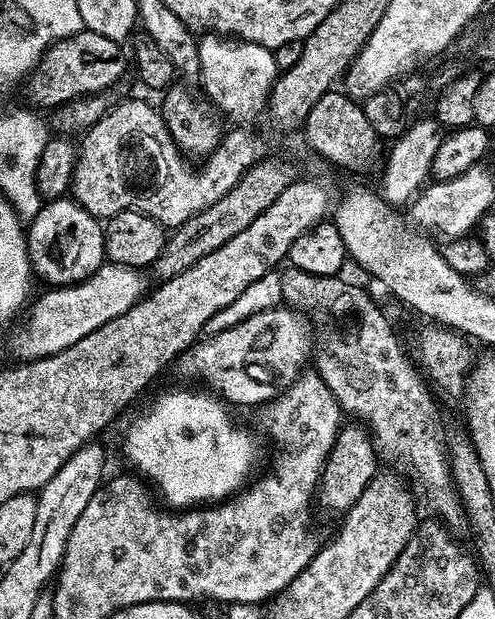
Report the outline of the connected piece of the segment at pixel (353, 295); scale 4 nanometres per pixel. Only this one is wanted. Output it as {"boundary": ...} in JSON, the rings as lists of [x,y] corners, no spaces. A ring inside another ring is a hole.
{"boundary":[[[287,267],[282,270],[283,279],[283,300],[288,306],[294,307],[300,311],[306,311],[312,318],[318,319],[318,317],[355,317],[355,325],[351,325],[346,329],[343,325],[319,325],[317,329],[317,372],[320,377],[325,379],[325,383],[339,403],[339,408],[343,410],[344,414],[348,418],[358,419],[366,425],[374,442],[375,448],[382,460],[396,461],[399,465],[407,466],[409,472],[419,480],[419,485],[423,488],[423,497],[427,500],[427,505],[436,513],[440,522],[446,523],[452,530],[458,531],[458,529],[467,529],[469,525],[469,518],[467,515],[467,509],[463,505],[462,499],[459,497],[459,490],[455,487],[455,480],[451,474],[451,458],[447,452],[447,434],[448,430],[443,429],[443,417],[439,414],[439,405],[435,402],[434,397],[431,395],[432,390],[429,388],[428,382],[425,380],[424,374],[417,368],[416,362],[407,358],[407,353],[403,350],[403,345],[399,342],[399,337],[395,334],[395,329],[391,326],[389,318],[383,314],[383,309],[362,289],[359,285],[350,285],[349,282],[343,281],[342,276],[338,277],[318,277],[317,275],[309,275],[305,271],[296,269],[294,267]]]}

